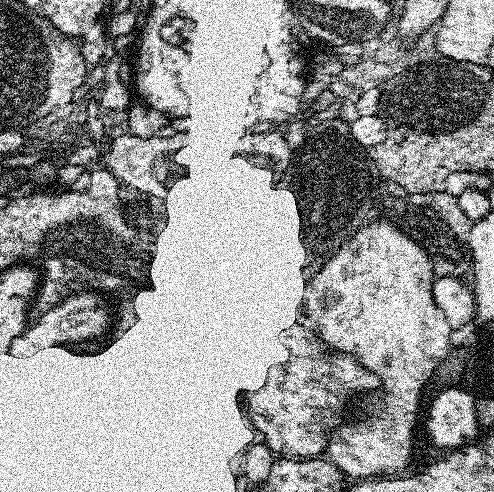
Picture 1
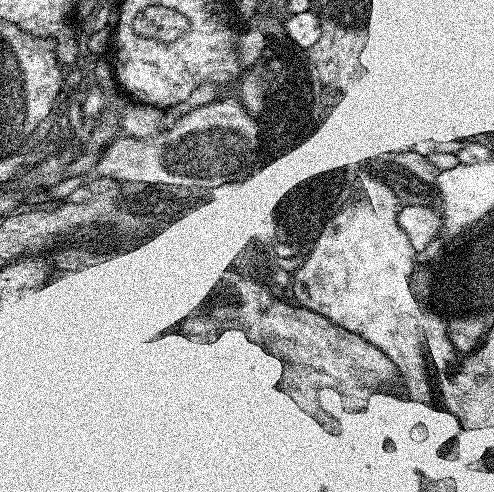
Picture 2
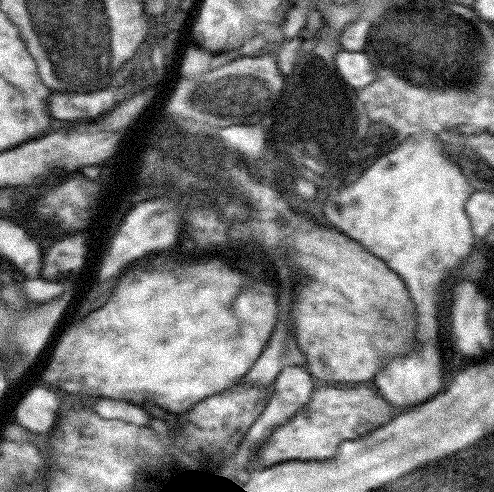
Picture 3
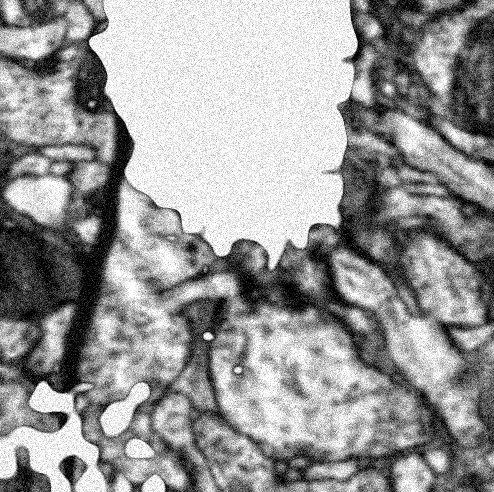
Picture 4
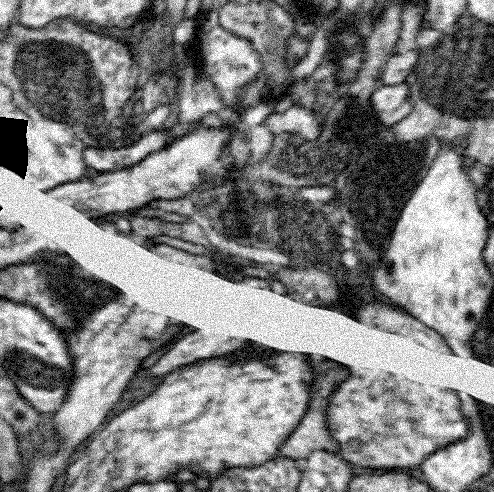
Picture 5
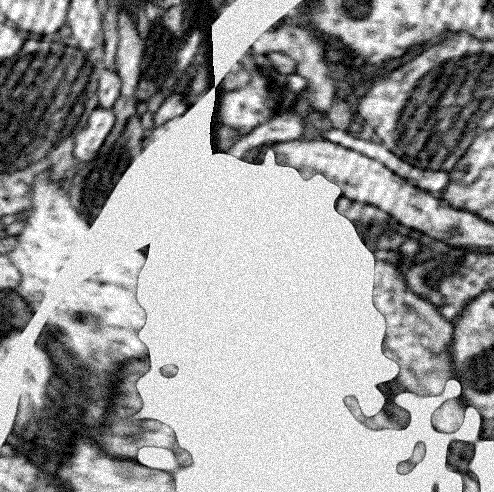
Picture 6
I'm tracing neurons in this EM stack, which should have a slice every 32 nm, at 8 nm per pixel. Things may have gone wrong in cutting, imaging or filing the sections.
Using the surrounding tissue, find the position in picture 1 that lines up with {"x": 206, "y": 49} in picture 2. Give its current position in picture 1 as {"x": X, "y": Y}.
{"x": 279, "y": 91}

